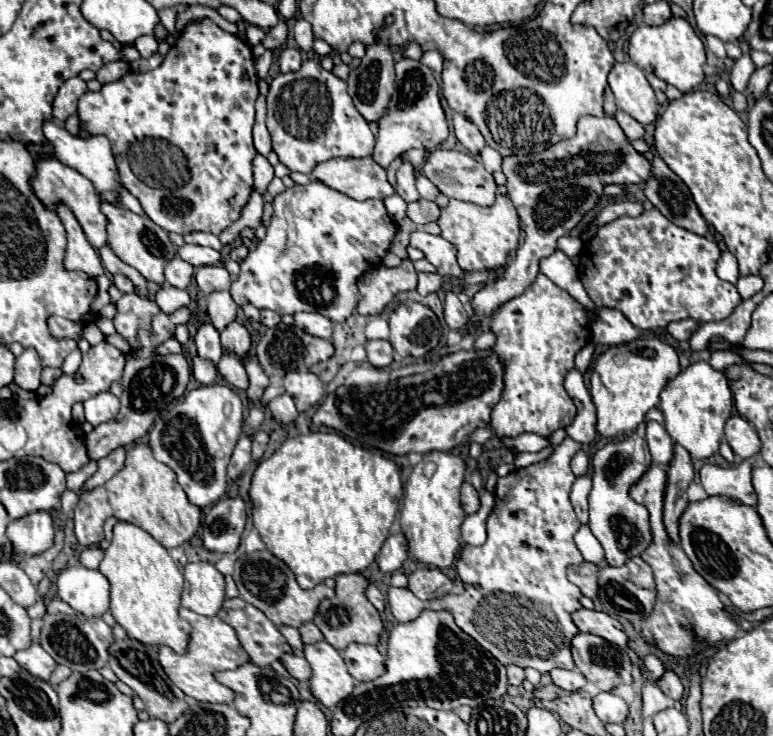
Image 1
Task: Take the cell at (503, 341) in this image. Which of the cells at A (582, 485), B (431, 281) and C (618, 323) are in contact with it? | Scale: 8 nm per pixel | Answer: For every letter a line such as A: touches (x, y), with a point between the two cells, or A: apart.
A: apart
B: apart
C: touches (589, 324)

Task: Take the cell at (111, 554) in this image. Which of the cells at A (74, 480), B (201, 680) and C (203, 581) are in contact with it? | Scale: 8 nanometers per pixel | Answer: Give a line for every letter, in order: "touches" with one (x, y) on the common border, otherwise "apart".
A: apart
B: touches (188, 635)
C: touches (182, 591)

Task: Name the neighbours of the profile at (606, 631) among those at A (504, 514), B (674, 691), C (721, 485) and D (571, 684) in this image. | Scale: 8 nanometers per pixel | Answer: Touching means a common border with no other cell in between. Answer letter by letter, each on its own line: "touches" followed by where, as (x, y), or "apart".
A: touches (573, 620)
B: apart
C: apart
D: apart

